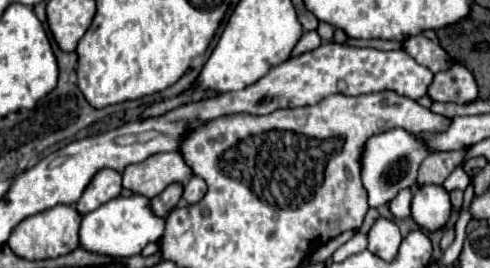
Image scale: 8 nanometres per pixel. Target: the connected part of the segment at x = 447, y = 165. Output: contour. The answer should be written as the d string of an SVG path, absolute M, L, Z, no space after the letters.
M447 151L447 153L431 153L421 169L419 169L419 177L417 183L419 185L443 185L443 181L449 177L449 173L459 167L465 159L465 151Z

